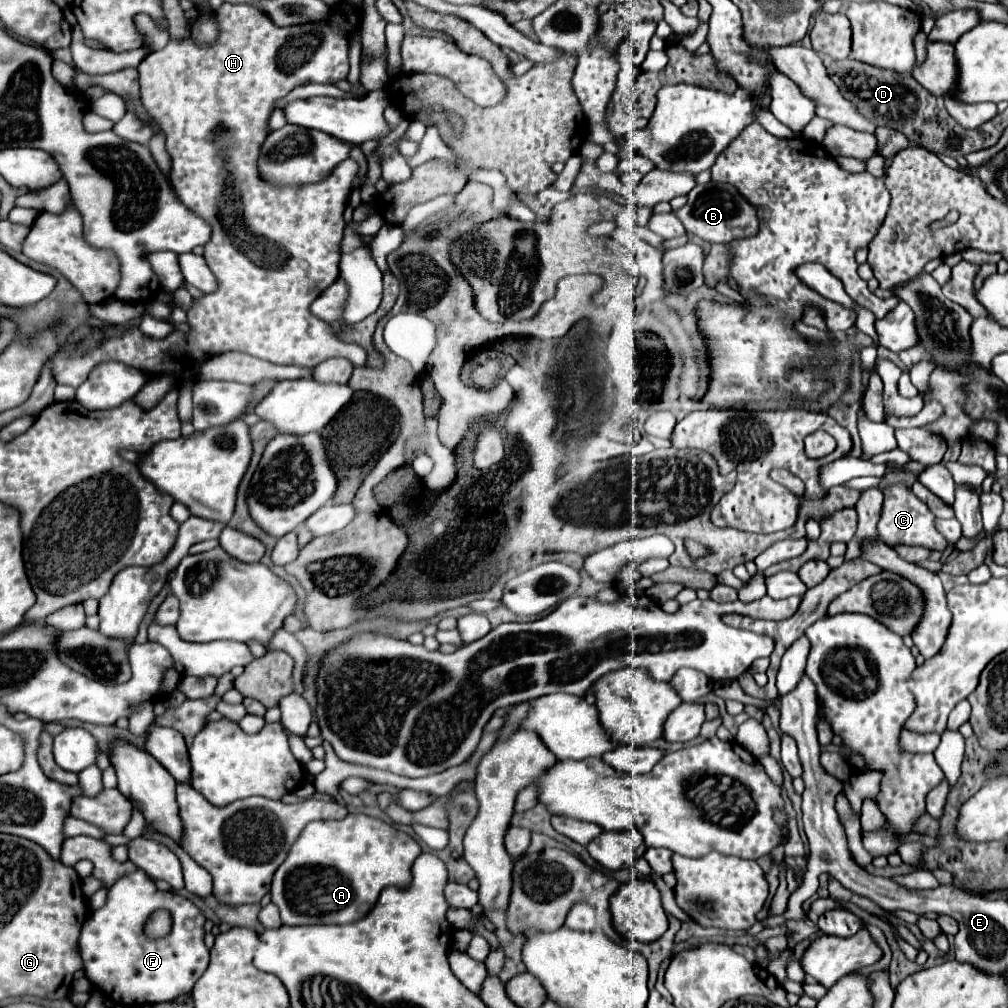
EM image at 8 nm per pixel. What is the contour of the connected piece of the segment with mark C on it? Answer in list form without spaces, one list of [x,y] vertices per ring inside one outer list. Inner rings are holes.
[[[900,484],[884,488],[884,510],[882,510],[882,520],[878,522],[878,532],[880,532],[880,538],[888,546],[912,544],[912,546],[924,546],[930,550],[944,550],[946,540],[958,542],[962,536],[962,528],[960,528],[960,522],[956,518],[950,518],[950,520],[936,518],[934,520],[934,514],[928,510],[928,506],[922,500],[918,500],[910,488],[904,488]],[[934,524],[938,530],[934,528]]]

